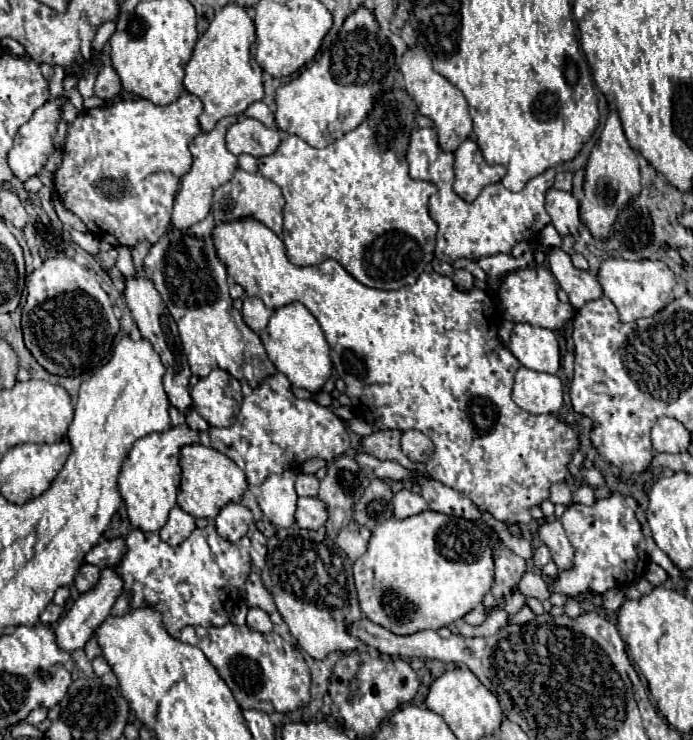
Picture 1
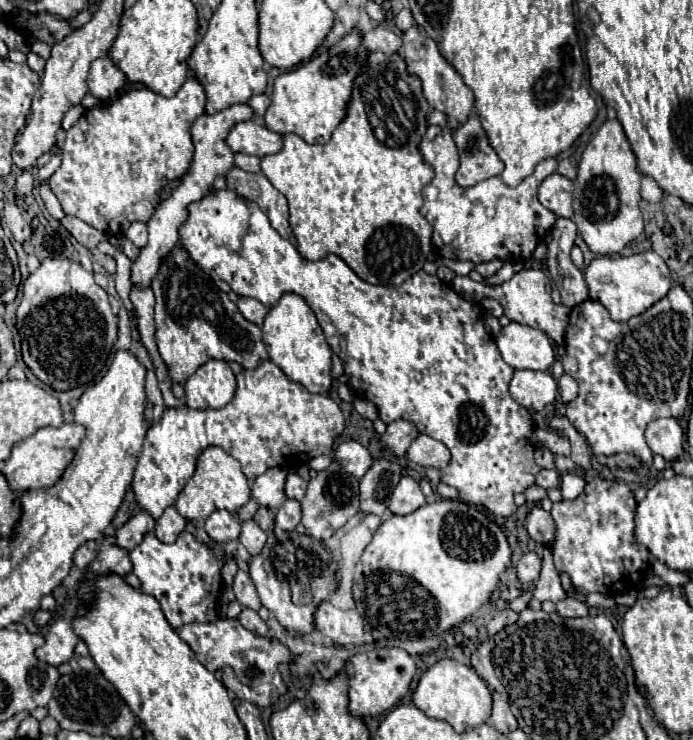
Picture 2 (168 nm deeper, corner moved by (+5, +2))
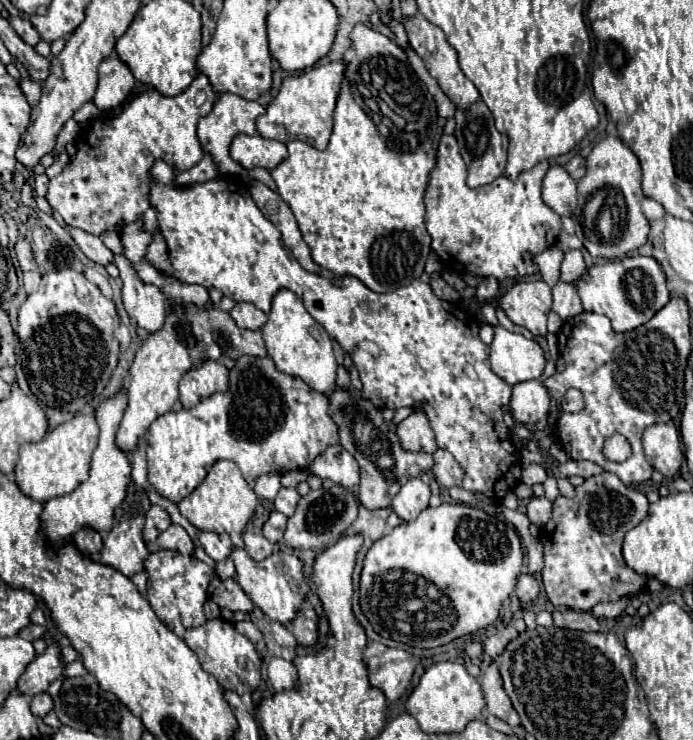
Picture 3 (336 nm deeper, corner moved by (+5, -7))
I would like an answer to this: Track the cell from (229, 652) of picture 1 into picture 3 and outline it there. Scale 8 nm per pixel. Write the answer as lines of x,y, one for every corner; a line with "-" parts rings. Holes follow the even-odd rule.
213,619
207,621
201,627
187,629
183,635
183,641
187,647
197,655
201,667
213,675
223,689
235,691
243,695
245,691
255,691
255,689
265,689
265,681
261,677
261,657
255,651
255,645
241,635
233,623
225,619

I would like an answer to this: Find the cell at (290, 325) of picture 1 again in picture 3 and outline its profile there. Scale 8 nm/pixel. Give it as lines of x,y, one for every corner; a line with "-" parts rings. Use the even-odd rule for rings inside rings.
281,289
273,297
269,321
263,325
263,339
267,345
267,355
275,361
275,367
281,373
303,379
311,391
329,395
335,389
337,363
333,357
333,343
327,331
307,313
303,301
289,289

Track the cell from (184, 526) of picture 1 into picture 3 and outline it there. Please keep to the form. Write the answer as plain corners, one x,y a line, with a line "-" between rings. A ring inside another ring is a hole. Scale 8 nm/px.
171,525
167,531
163,531
157,537
155,547
157,549
173,549
173,551
179,551
183,555
193,555
193,541
185,533
185,529
179,525

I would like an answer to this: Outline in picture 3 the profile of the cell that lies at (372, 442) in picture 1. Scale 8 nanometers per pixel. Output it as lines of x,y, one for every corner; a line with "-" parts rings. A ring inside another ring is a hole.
411,413
407,419
403,419
397,425
395,433
401,443
401,449
405,449
405,451
435,453
435,449
437,449
435,435
423,413

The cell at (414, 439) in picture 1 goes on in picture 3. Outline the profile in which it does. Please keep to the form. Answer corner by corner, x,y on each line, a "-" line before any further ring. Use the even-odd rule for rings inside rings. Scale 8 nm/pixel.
437,449
433,453
433,469
431,473
435,475
437,483
441,487
459,487
461,479
463,479
463,469
457,465
457,461
453,459
453,455
445,449

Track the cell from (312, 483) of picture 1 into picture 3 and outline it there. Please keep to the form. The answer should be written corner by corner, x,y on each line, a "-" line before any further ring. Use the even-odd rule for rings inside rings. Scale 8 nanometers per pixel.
281,487
279,493
277,493
277,497
275,497
275,509
281,511
281,513
285,513
287,517
291,517
293,511
297,509
299,499
301,499
301,495
297,493
297,489
293,489
293,487

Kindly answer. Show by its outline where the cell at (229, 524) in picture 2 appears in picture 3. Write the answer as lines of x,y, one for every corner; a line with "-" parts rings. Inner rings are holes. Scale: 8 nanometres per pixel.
203,531
199,533
199,543
203,545
205,553
213,559
213,561
221,561
225,557
229,557
233,553
233,541
227,533
215,533
215,531

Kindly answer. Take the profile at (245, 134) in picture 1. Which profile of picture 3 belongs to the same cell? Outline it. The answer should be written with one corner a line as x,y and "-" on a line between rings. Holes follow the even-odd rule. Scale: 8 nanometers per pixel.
241,133
231,143
231,157
245,169
263,167
271,171
287,157
287,147
279,141
271,141
261,135

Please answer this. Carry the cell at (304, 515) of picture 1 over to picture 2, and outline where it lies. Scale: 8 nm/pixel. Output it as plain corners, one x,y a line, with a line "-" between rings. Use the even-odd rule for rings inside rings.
285,500
283,506
277,510
277,516
275,516
275,526
285,530
285,532
291,532
299,526
301,522
301,504
297,500

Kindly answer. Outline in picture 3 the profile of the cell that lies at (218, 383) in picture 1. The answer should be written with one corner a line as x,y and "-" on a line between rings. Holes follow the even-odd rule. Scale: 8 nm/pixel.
205,361
201,367
191,369
183,375
181,383
179,383
179,401
183,403
183,409
191,409
195,407
199,401
215,395
215,393
225,393
229,389
229,371
227,367
223,367
217,361

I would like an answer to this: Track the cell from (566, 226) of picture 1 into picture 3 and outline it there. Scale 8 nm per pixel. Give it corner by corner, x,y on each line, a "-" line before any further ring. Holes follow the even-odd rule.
551,165
543,179
543,203
561,217
571,217
577,207
577,183
559,165

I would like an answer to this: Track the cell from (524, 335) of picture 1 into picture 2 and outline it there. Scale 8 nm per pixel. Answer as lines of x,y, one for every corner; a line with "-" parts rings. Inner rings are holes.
509,322
495,336
501,358
515,370
549,370
555,362
553,346
543,330

